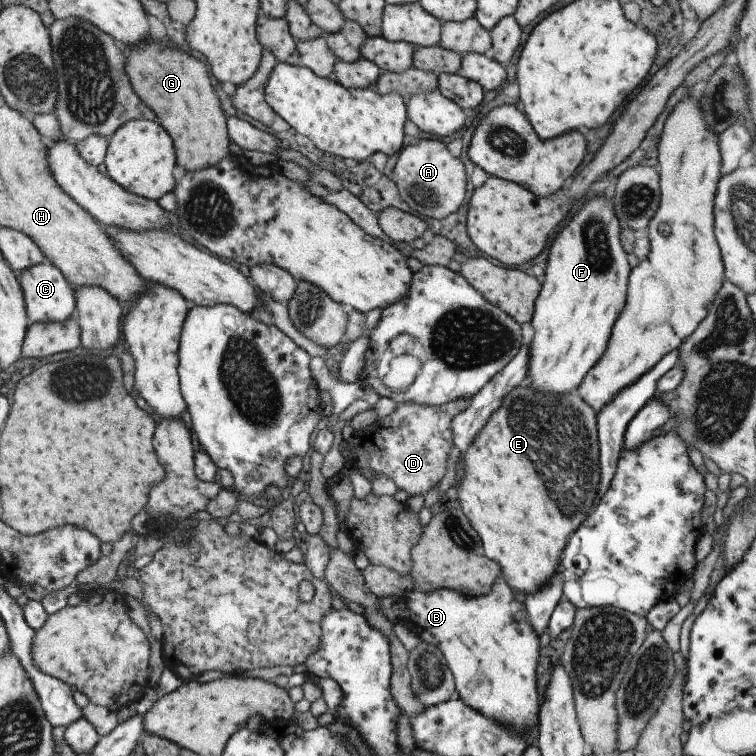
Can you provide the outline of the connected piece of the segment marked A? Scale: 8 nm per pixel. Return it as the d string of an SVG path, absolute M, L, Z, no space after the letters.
M422 138L418 144L405 145L400 149L393 170L393 180L400 196L412 213L421 217L446 219L455 213L466 198L468 178L460 157L453 156L447 144L439 138Z

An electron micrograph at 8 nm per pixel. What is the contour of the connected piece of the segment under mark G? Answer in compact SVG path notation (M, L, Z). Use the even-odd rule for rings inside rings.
M156 39L138 43L125 50L125 71L133 86L134 92L144 101L156 114L157 122L166 129L172 137L177 156L177 164L184 166L186 171L195 171L218 164L227 154L231 138L227 129L226 116L222 110L220 99L215 88L210 83L210 76L204 63L181 49L173 46L165 46Z

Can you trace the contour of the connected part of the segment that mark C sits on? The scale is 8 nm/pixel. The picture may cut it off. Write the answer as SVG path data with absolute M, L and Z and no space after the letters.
M40 264L20 271L18 280L24 295L27 317L33 323L60 322L73 316L76 308L74 288L67 278L52 264Z

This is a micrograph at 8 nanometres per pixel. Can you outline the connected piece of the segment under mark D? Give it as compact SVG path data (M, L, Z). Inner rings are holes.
M458 398L455 401L446 403L442 406L430 406L430 405L417 405L416 403L397 403L396 411L393 414L390 414L390 416L387 416L385 418L378 418L378 421L370 426L368 429L364 431L357 432L355 436L350 440L346 441L347 444L350 446L350 460L346 460L346 463L350 465L357 466L362 471L362 474L368 478L370 482L371 481L371 471L379 472L383 474L387 474L392 480L394 480L395 484L397 485L397 488L404 489L407 492L408 497L411 497L412 495L422 495L423 497L426 495L426 493L436 484L436 482L440 482L442 477L444 476L446 472L446 460L448 458L448 454L450 452L450 449L453 444L453 436L452 431L450 428L452 419L457 415L460 414L469 404L471 403L471 399L469 402L464 402L462 398Z

